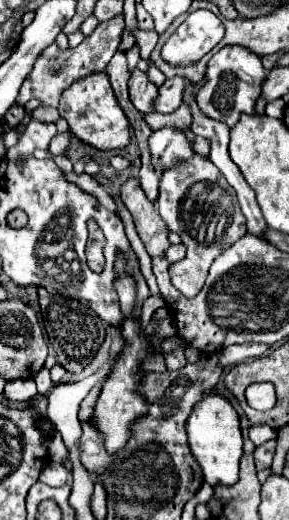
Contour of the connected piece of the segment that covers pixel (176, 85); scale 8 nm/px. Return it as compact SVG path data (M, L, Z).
M180 76L166 80L164 86L160 88L160 96L156 98L156 112L162 112L162 114L174 112L182 104L186 84L188 84L188 80L180 78Z

